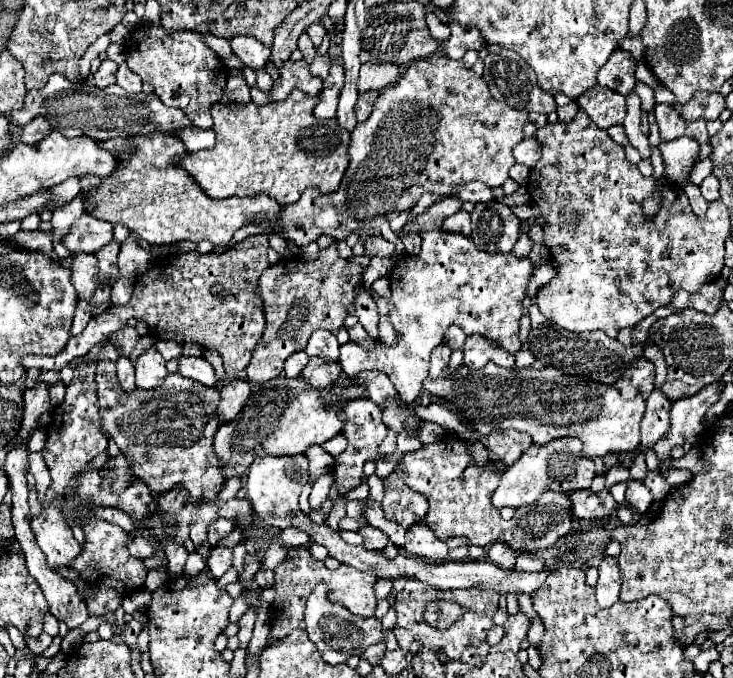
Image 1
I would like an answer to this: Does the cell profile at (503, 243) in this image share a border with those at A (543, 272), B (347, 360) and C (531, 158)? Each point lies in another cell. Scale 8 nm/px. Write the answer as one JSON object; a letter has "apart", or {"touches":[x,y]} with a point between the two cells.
{"A":"apart","B":{"touches":[486,251]},"C":"apart"}

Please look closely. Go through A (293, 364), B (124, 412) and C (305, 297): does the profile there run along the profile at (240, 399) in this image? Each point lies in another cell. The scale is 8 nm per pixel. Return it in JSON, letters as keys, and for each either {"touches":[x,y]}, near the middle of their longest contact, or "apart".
{"A":"apart","B":{"touches":[217,406]},"C":{"touches":[247,380]}}

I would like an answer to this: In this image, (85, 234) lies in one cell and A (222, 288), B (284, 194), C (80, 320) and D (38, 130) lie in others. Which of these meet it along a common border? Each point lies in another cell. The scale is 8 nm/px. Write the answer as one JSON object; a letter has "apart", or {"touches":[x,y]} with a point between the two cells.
{"A":"apart","B":"apart","C":"apart","D":"apart"}

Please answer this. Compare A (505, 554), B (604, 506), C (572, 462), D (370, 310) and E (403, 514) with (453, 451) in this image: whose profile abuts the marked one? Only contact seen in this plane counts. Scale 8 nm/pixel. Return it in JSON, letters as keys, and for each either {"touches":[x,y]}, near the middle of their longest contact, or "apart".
{"A":{"touches":[505,544]},"B":{"touches":[570,504]},"C":{"touches":[540,497]},"D":"apart","E":{"touches":[414,491]}}

